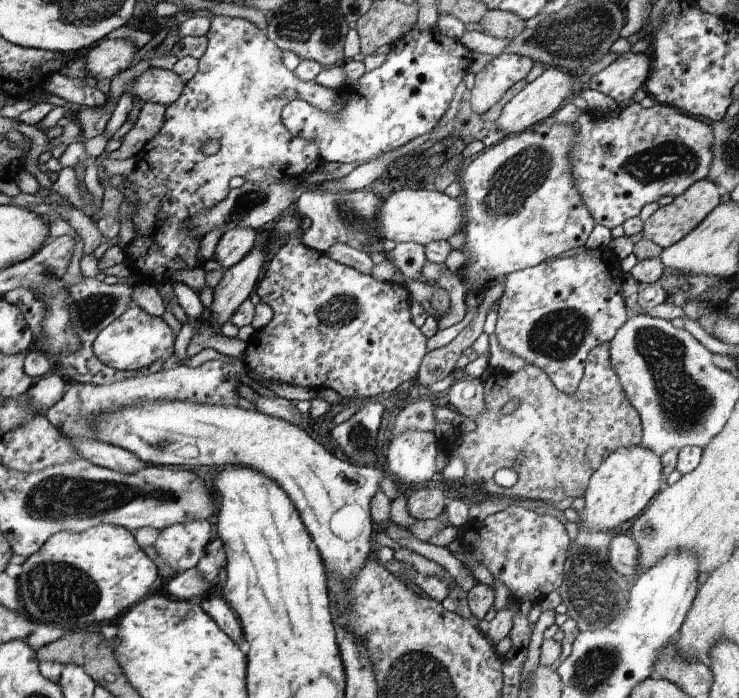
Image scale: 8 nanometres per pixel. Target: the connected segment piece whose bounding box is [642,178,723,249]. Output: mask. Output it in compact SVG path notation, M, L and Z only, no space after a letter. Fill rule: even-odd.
M706 178L695 182L684 191L684 194L674 197L672 203L660 206L648 220L643 222L642 239L651 240L663 249L676 244L686 234L690 234L692 229L696 228L720 204L722 193L721 187L712 180Z

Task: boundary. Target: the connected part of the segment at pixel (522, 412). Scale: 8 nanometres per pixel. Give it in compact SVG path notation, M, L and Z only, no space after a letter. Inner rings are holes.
M604 342L603 345L596 346L589 353L586 360L586 369L583 374L583 380L580 381L579 388L574 394L566 394L555 386L555 383L551 381L551 377L547 374L547 371L540 370L540 367L533 364L527 364L525 368L517 372L508 373L507 371L497 372L496 368L491 368L488 373L488 378L483 380L484 382L484 398L486 398L486 410L476 418L476 429L468 434L459 434L456 430L449 439L443 438L442 441L438 439L438 442L443 443L444 450L449 457L459 456L464 461L466 466L466 472L463 478L460 480L463 484L477 484L482 486L488 493L494 492L502 497L507 498L525 498L525 499L540 499L547 502L560 502L564 498L583 498L584 493L587 490L587 486L590 484L591 477L594 476L596 469L603 464L607 458L615 452L616 449L622 448L622 446L636 446L643 442L643 424L642 415L632 406L630 399L627 397L627 393L624 390L623 383L620 382L619 374L616 374L614 363L611 361L610 343ZM518 400L519 404L517 408L511 414L501 414L500 410L506 402ZM518 456L525 456L525 462L520 462ZM500 468L514 468L516 474L519 476L519 481L516 486L512 488L498 488L498 484L492 480L494 474L500 470Z

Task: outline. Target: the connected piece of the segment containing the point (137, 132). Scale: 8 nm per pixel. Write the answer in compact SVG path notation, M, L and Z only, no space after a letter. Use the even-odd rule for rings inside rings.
M147 102L142 106L136 124L123 136L122 146L107 155L114 160L126 160L137 154L150 142L164 126L166 107L158 103Z

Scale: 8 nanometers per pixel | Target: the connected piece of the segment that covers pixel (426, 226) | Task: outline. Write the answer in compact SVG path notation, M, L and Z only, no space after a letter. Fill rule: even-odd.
M430 186L393 191L381 204L378 214L381 237L397 243L418 243L425 247L430 242L447 241L456 232L463 231L466 216L461 198L432 190Z

